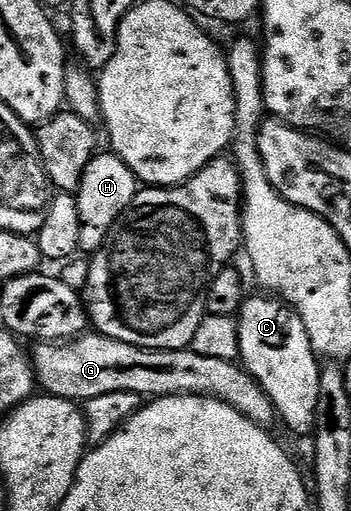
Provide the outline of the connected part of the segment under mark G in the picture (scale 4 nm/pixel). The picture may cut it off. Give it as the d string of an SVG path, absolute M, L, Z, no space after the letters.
M95 331L85 332L83 335L71 341L42 341L33 344L33 349L30 349L30 360L34 370L34 376L38 382L39 388L45 394L61 397L67 401L75 401L83 403L94 399L94 395L110 395L114 391L130 391L131 393L140 393L146 399L155 399L157 397L173 397L179 393L199 393L206 397L217 397L219 401L224 401L230 407L234 407L242 415L246 415L253 421L255 425L262 425L265 427L271 426L271 421L277 420L276 408L272 406L272 400L266 395L266 391L262 391L259 383L248 374L247 369L241 367L236 361L227 361L226 359L210 359L210 355L198 355L191 347L186 349L143 349L142 347L134 347L130 343L122 343L118 339L110 339L104 337L101 333Z

